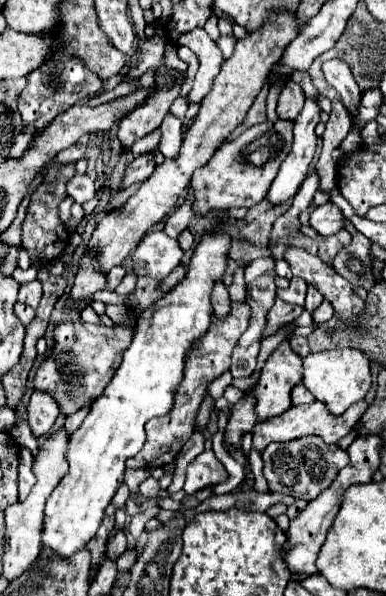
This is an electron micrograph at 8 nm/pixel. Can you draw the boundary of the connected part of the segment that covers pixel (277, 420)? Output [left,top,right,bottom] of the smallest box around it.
[252,401,368,451]

